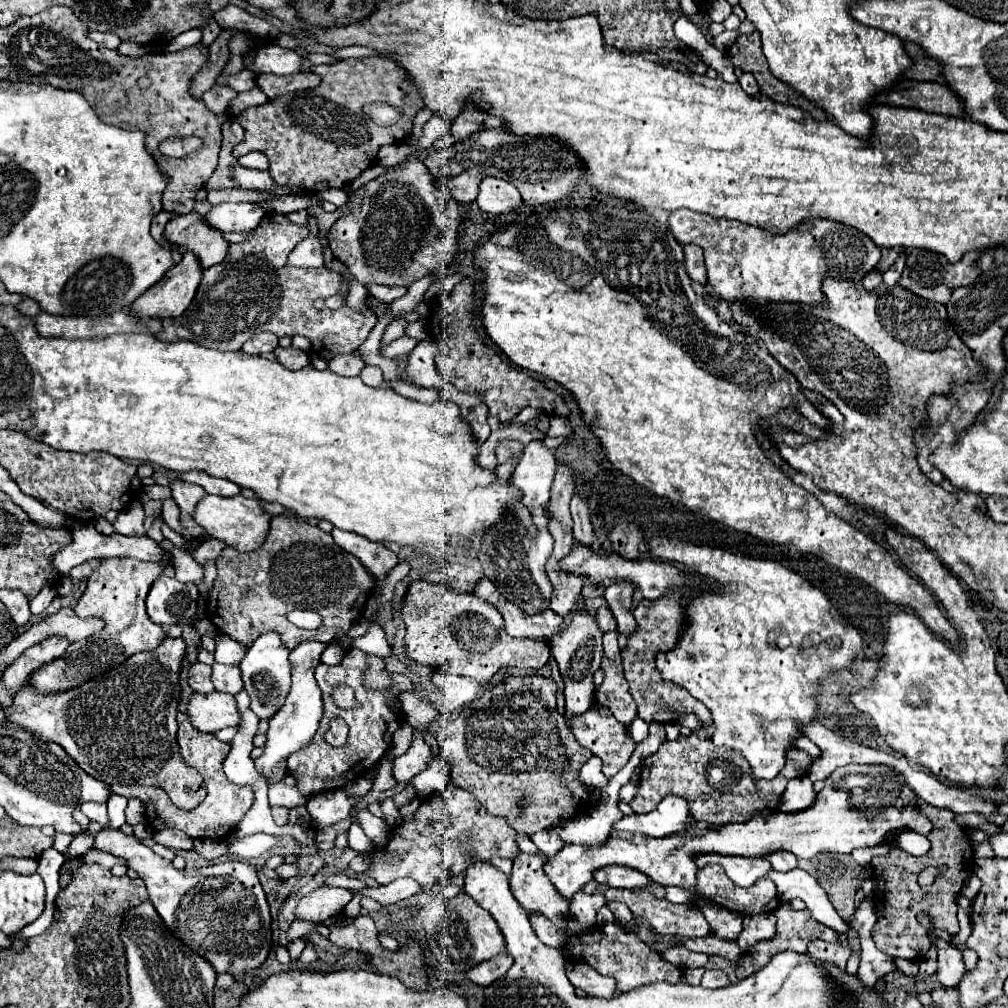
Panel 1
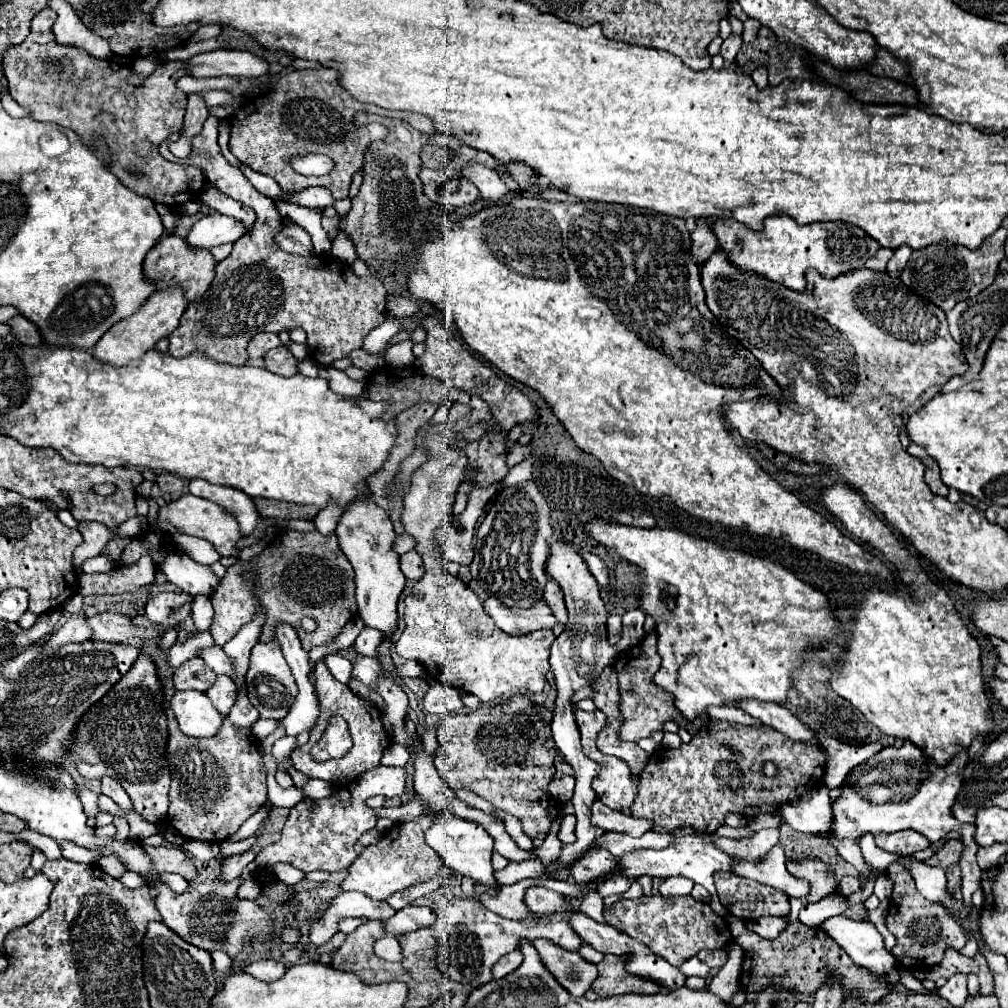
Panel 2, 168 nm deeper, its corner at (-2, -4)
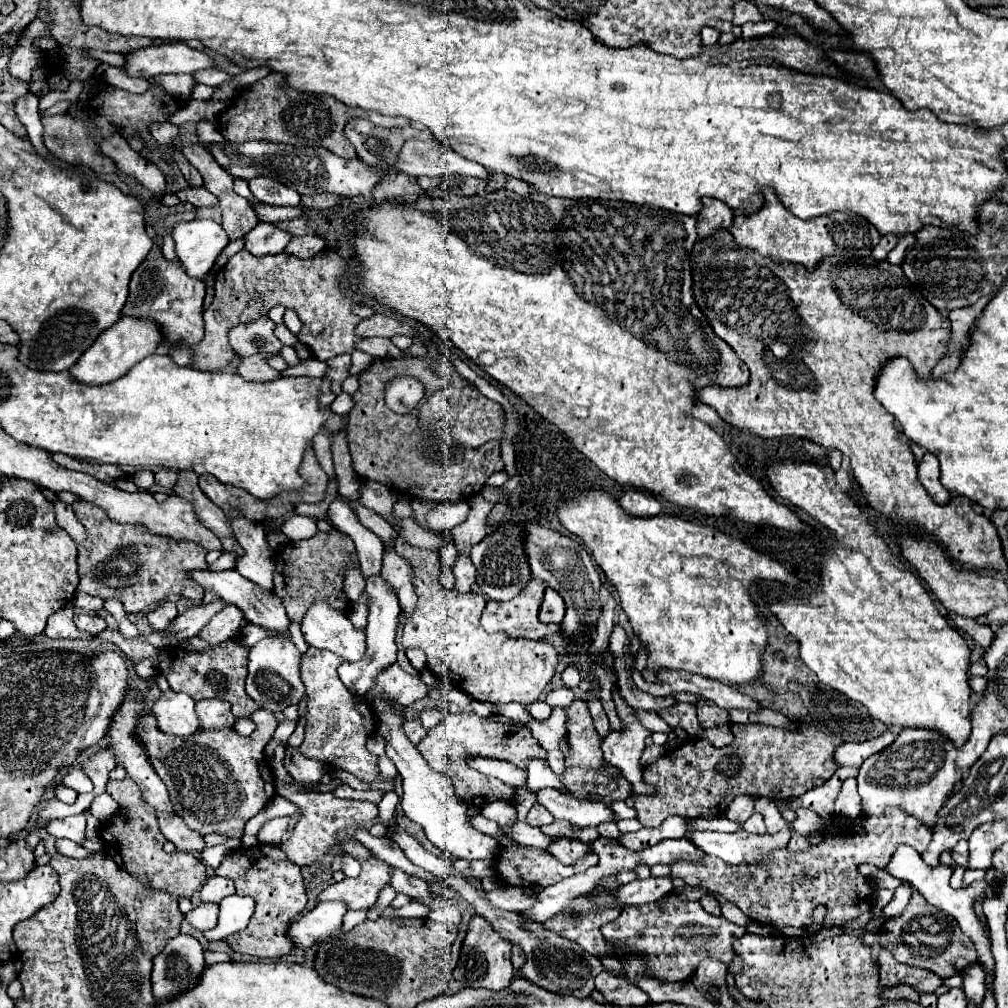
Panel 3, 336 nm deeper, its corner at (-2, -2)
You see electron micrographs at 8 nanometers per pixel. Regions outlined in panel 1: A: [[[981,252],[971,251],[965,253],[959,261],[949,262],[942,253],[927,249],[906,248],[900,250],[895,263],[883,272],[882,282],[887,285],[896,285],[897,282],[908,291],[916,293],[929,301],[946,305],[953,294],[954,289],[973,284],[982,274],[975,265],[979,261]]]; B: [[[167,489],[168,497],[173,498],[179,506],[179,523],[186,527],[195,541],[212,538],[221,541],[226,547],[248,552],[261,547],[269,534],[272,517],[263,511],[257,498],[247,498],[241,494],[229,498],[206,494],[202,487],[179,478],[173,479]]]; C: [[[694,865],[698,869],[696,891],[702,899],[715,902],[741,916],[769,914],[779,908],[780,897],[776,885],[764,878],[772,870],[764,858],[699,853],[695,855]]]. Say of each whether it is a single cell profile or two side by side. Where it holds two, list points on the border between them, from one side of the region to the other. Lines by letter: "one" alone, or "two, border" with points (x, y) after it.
A: two, border (906, 250), (905, 264), (898, 282)
B: two, border (205, 494), (196, 503), (192, 518), (208, 537)
C: two, border (698, 870), (708, 864), (718, 864), (739, 886), (748, 886), (763, 878)

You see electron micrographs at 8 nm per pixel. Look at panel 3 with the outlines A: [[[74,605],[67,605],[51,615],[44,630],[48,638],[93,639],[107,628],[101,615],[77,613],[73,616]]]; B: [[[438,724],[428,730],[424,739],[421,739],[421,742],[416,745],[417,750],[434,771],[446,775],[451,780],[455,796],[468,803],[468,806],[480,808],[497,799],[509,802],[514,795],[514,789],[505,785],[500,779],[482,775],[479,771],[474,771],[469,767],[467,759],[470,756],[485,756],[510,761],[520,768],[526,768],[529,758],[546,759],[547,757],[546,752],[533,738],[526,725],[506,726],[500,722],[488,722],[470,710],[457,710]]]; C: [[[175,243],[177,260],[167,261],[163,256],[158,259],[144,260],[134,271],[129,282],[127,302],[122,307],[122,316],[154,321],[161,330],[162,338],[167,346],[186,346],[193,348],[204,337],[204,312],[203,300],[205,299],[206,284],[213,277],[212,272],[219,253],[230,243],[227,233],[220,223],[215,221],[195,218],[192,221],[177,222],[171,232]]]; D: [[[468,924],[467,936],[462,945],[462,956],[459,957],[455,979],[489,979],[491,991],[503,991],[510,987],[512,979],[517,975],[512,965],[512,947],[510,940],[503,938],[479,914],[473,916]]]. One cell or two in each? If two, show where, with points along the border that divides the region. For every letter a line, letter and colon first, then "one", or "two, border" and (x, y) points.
A: two, border (74, 616), (74, 623), (79, 629), (94, 635)
B: one
C: two, border (178, 259), (188, 273), (205, 282)
D: one

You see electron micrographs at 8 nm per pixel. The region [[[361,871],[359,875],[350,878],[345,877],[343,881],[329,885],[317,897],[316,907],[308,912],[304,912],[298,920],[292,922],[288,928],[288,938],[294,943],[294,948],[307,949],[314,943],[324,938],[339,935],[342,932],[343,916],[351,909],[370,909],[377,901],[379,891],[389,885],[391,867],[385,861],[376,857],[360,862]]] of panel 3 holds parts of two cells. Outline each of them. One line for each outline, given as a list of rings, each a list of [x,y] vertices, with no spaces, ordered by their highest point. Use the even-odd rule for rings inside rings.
[[[376,857],[360,862],[359,875],[329,885],[317,897],[316,904],[341,901],[348,910],[370,909],[377,901],[379,891],[389,885],[391,867]]]
[[[341,901],[337,902],[324,902],[316,904],[316,907],[308,912],[304,912],[298,920],[292,922],[288,928],[288,938],[294,943],[294,948],[301,947],[300,949],[307,949],[314,943],[317,943],[324,938],[331,938],[331,936],[339,935],[342,932],[343,916],[347,913],[348,909]]]

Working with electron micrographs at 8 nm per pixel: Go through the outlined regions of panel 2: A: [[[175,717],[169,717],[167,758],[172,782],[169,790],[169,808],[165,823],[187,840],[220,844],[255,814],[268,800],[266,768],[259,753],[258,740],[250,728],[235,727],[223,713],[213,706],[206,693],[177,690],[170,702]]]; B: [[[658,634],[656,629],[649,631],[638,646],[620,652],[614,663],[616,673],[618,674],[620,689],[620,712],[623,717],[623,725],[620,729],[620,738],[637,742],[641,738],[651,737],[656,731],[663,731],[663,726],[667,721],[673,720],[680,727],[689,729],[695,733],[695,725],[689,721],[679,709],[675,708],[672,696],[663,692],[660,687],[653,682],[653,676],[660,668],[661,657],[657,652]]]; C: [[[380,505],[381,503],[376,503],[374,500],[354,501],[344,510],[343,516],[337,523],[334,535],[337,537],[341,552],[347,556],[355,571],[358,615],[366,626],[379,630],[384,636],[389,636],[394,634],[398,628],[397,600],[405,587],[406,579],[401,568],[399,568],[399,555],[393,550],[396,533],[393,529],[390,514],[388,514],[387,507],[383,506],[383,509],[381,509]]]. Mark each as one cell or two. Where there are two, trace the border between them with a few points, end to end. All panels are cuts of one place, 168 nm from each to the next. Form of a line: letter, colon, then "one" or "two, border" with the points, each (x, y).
A: two, border (175, 716), (178, 727), (189, 736), (197, 738), (213, 736), (225, 717)
B: one
C: one

